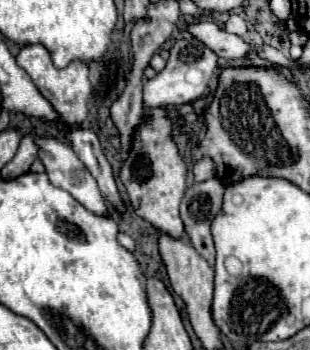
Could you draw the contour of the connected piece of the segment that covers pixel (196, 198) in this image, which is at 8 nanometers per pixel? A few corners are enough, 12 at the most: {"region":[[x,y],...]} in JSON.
{"region":[[218,177],[194,183],[180,205],[184,233],[214,265],[210,223],[222,209]]}

